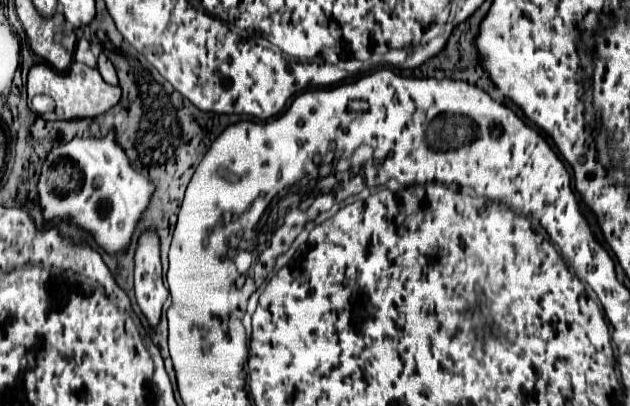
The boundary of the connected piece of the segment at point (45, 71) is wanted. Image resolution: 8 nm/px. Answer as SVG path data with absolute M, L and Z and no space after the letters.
M73 61L67 71L57 71L47 63L39 63L29 69L27 95L29 95L29 101L35 95L49 95L55 101L55 111L43 113L43 117L57 121L57 119L83 119L83 117L101 115L121 99L121 89L105 83L97 69L85 67L83 63L77 63L77 61Z

